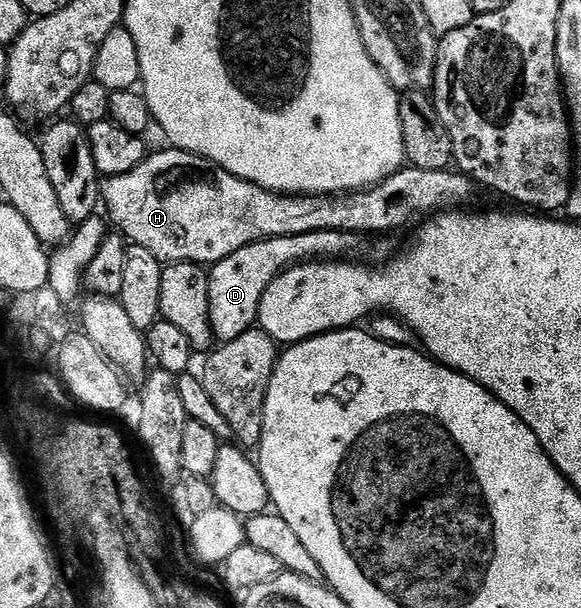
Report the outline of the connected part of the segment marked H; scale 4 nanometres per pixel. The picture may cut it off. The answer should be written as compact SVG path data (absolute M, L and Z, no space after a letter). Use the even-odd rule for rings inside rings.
M165 146L162 152L150 151L135 170L127 174L104 177L101 198L104 207L109 207L108 219L129 244L151 250L155 258L165 264L191 262L202 266L218 264L227 254L251 246L251 242L263 242L267 238L283 238L295 234L311 234L315 230L339 230L340 232L363 232L366 234L393 234L396 228L420 225L426 218L446 210L461 210L473 196L475 185L468 176L457 170L419 170L406 166L393 176L388 176L373 188L360 192L311 196L272 192L258 184L247 182L217 164L185 152L182 148Z

